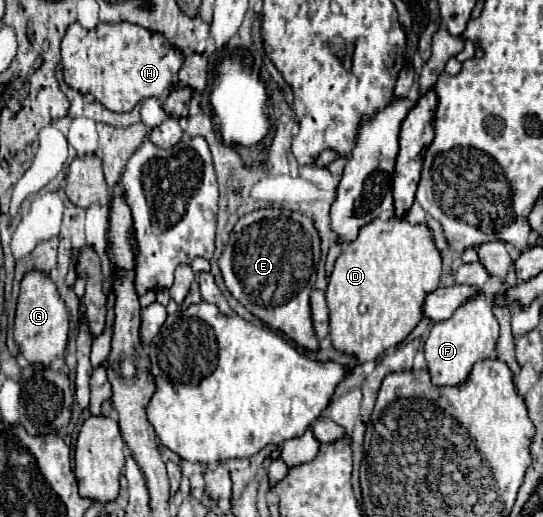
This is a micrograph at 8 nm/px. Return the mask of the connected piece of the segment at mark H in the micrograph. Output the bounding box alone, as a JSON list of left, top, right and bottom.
[62,21,182,113]

